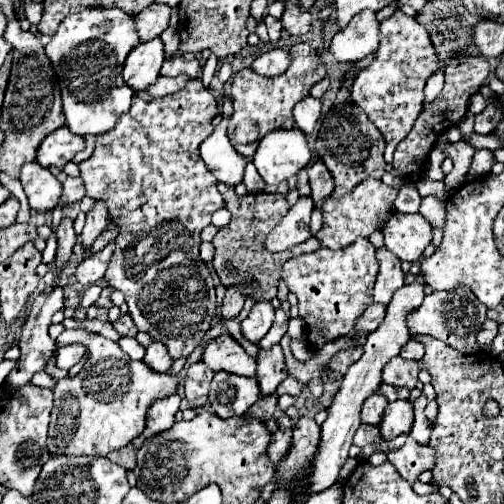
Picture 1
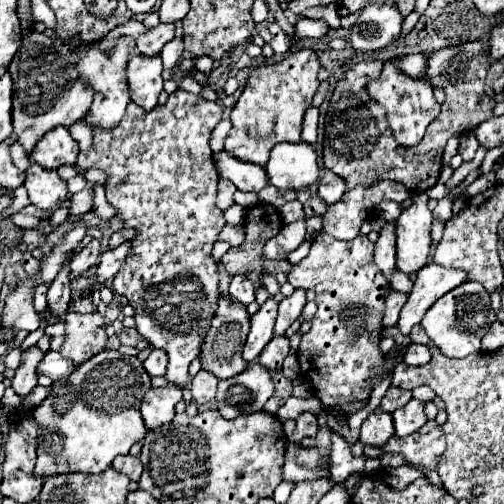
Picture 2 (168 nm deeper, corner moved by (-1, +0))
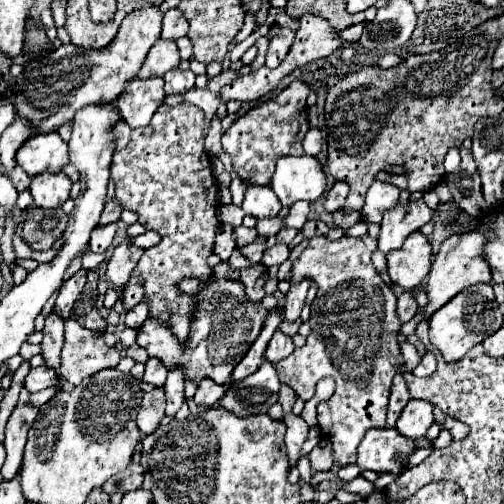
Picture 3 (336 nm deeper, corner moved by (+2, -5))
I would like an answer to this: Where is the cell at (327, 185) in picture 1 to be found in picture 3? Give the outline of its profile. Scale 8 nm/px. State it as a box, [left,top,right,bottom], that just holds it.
[325,181,349,213]

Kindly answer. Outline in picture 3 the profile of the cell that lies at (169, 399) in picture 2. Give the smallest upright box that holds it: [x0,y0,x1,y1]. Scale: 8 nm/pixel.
[137,389,165,435]

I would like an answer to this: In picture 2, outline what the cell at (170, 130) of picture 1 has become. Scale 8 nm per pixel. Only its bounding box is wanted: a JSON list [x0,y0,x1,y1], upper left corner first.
[76,90,226,386]

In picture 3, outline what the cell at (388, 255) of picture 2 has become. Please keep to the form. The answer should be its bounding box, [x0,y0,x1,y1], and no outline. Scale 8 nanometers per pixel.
[379,199,433,253]

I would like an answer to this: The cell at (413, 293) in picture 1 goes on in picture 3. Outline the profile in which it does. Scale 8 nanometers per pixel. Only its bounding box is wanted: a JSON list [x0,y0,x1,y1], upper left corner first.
[421,227,493,317]

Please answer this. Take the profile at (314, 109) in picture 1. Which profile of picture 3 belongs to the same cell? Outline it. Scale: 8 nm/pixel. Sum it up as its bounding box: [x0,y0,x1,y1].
[303,127,323,157]

